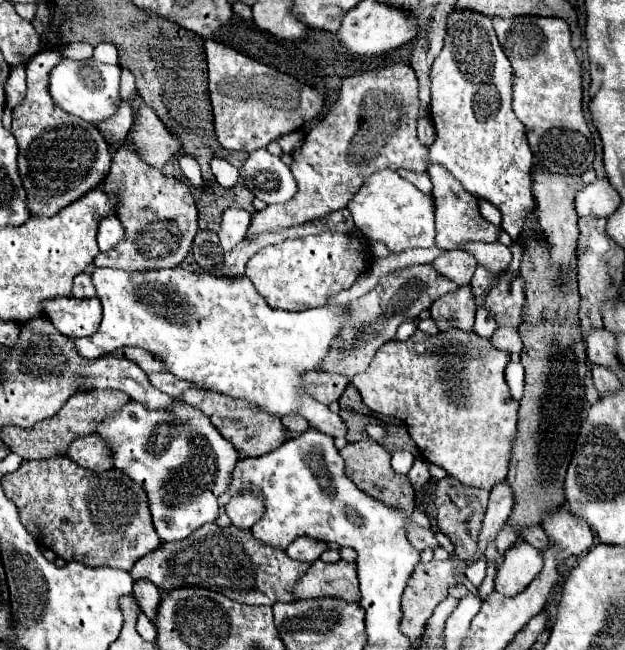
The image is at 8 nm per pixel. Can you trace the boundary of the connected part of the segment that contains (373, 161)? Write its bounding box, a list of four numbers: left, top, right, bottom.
[248,65,428,235]

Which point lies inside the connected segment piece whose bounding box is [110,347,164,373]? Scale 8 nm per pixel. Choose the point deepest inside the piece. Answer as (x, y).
(141, 358)

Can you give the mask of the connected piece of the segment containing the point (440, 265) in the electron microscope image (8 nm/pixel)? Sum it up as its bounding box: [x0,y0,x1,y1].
[432,251,478,285]

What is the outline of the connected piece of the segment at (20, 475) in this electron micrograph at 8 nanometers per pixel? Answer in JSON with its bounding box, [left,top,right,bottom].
[2,457,160,571]

